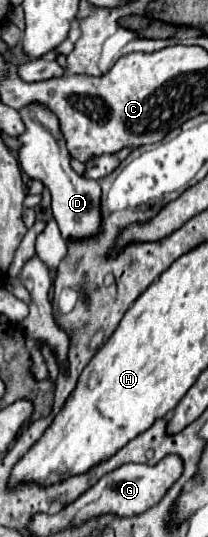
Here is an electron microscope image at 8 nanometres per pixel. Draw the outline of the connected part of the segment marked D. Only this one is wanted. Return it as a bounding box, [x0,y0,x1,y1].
[16,104,100,238]

